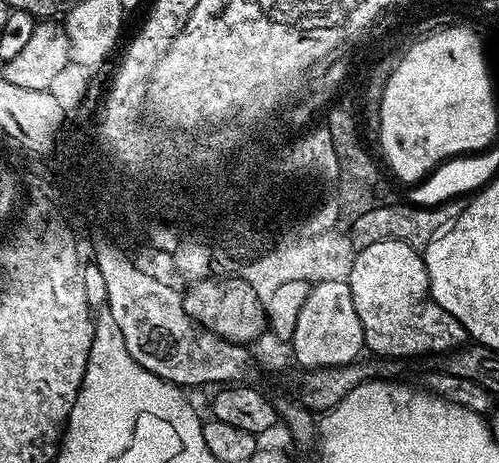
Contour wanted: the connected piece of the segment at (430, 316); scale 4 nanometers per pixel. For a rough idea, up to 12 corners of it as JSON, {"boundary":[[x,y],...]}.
{"boundary":[[368,244],[348,281],[365,349],[446,356],[464,327],[430,295],[426,259]]}

